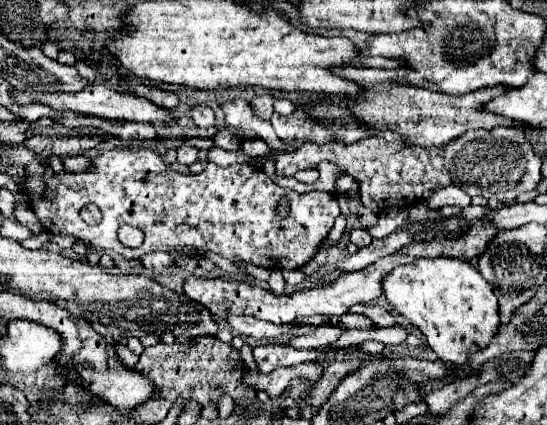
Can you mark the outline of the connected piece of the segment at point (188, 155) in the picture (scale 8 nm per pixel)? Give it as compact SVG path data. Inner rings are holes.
M179 146L177 148L177 162L181 162L181 164L191 166L193 162L197 162L197 156L199 156L199 150L193 146Z

